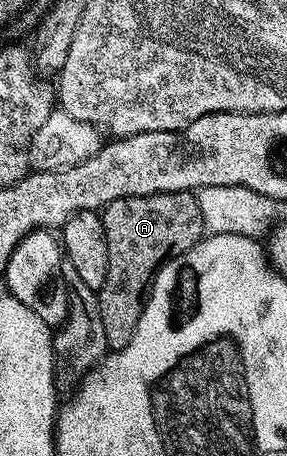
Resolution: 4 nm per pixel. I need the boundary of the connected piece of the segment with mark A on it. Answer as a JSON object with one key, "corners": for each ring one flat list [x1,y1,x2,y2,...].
{"corners":[[192,192,115,199,100,210,100,215,103,235,107,235,107,280,96,292,106,343,110,350,115,350,131,343,157,270,170,254,195,247,207,230]]}

